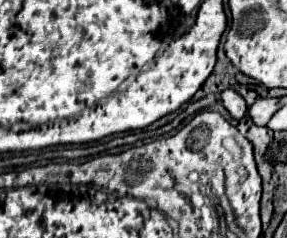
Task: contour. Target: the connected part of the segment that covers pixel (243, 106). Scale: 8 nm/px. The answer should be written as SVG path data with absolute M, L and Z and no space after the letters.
M225 89L225 91L221 93L221 103L223 103L223 107L229 111L229 115L231 115L233 119L241 119L241 117L245 117L245 113L247 113L247 103L245 103L243 97L241 97L237 91L233 91L233 89Z

